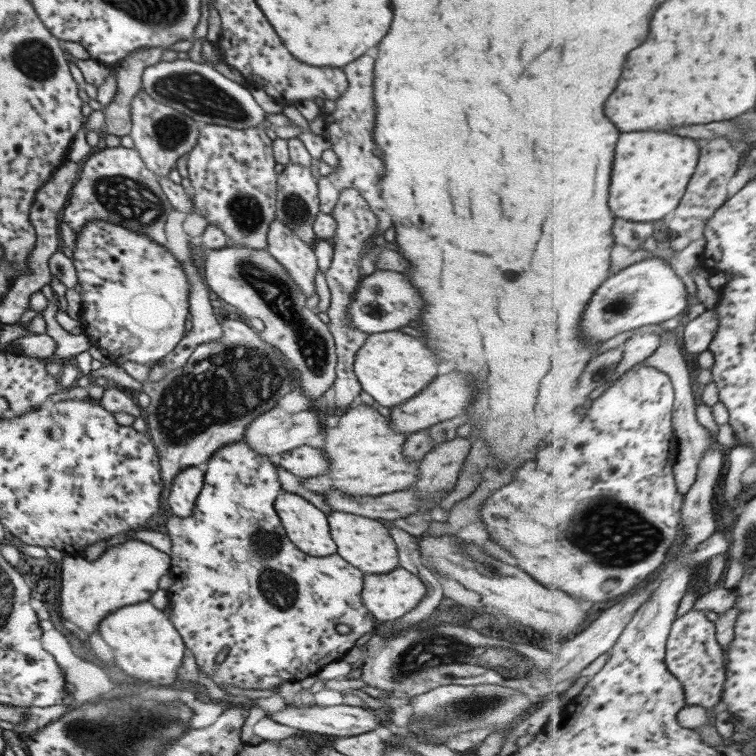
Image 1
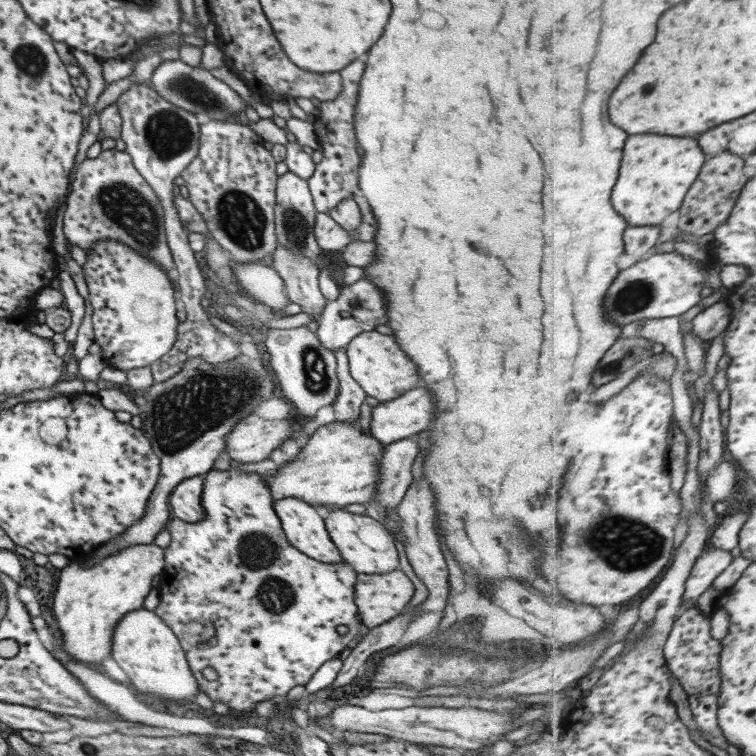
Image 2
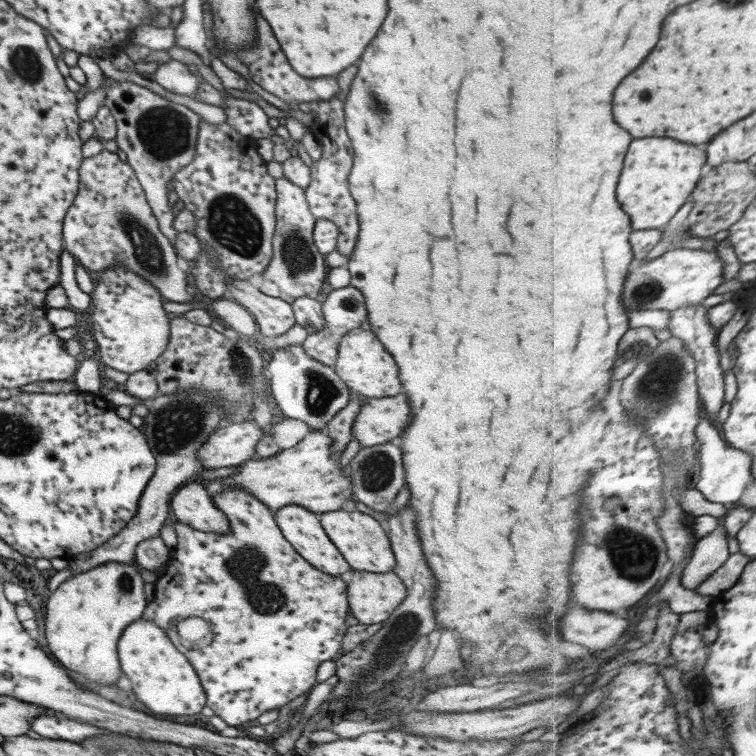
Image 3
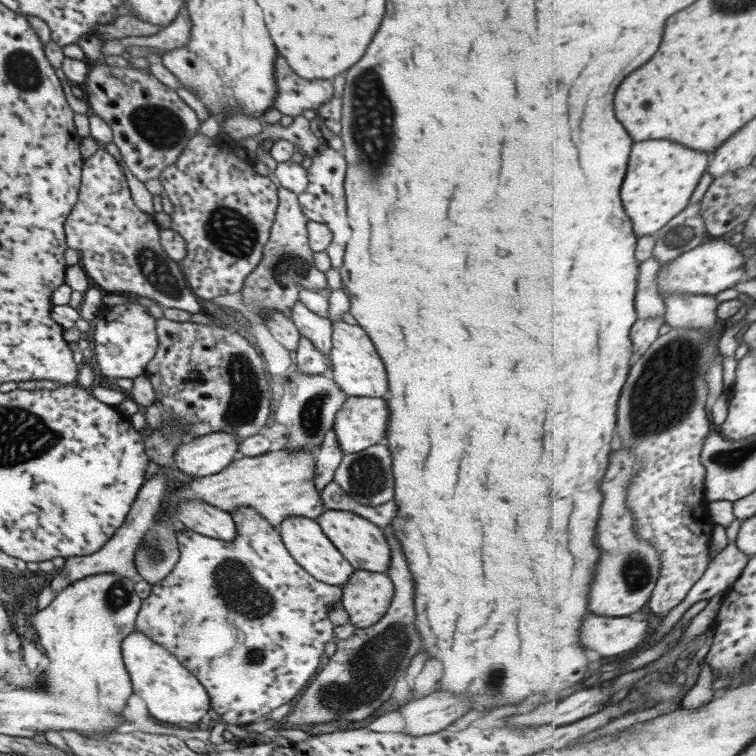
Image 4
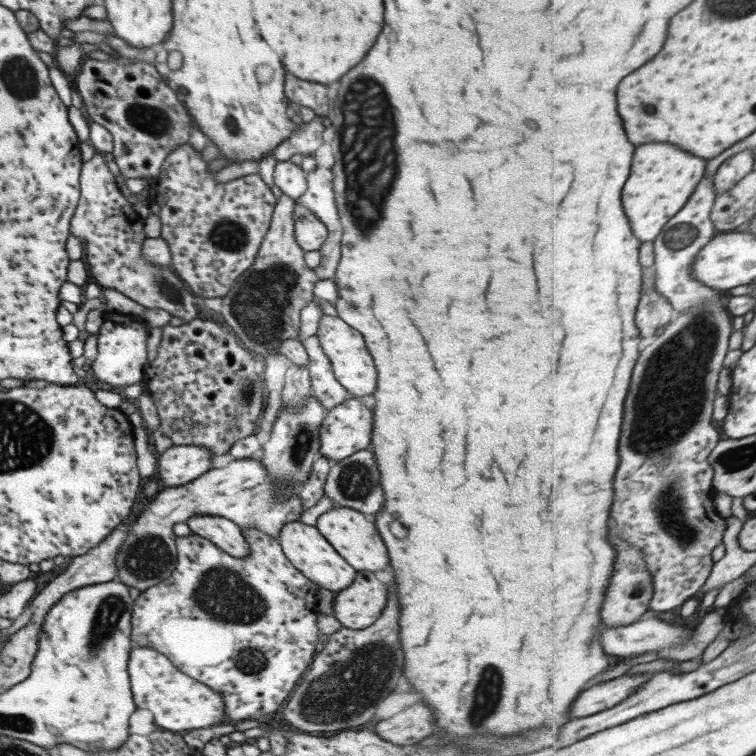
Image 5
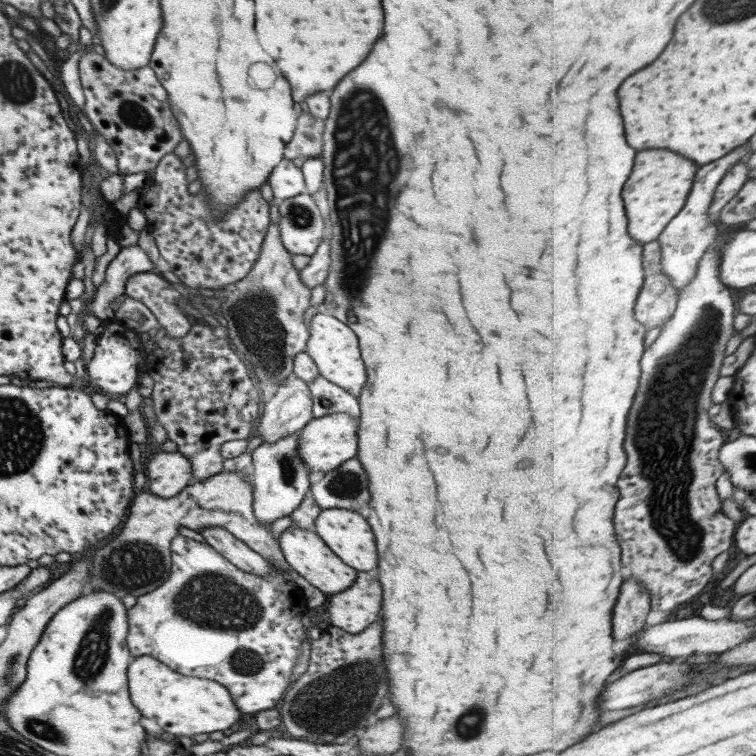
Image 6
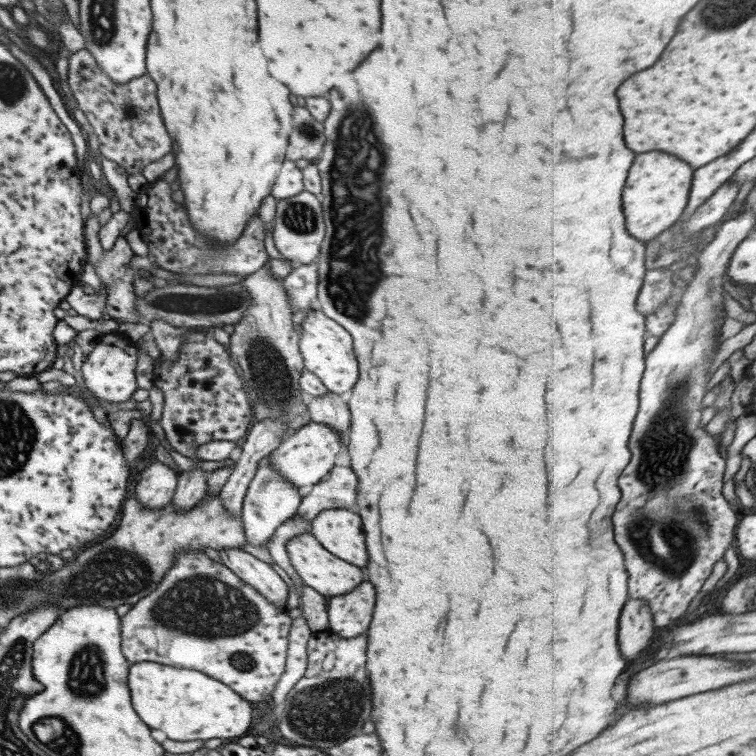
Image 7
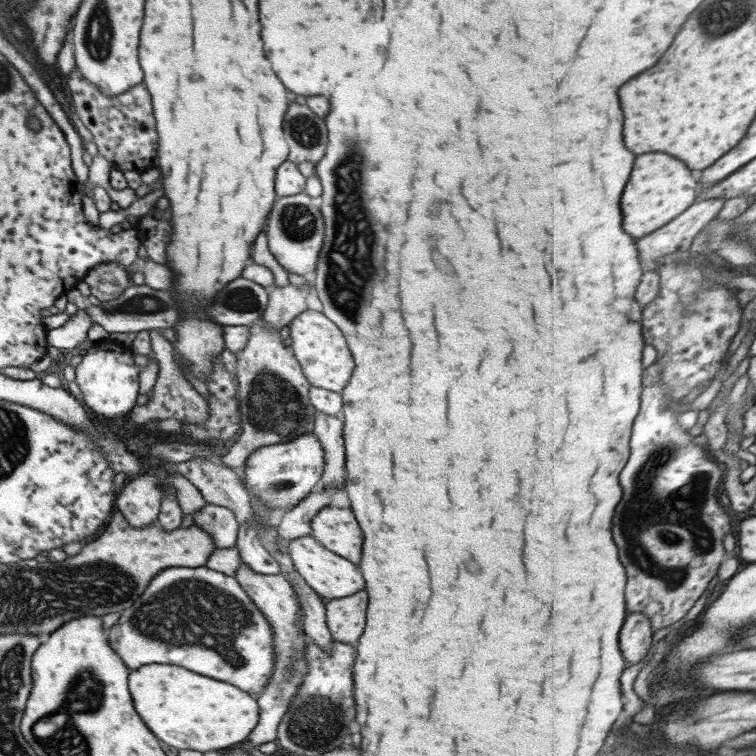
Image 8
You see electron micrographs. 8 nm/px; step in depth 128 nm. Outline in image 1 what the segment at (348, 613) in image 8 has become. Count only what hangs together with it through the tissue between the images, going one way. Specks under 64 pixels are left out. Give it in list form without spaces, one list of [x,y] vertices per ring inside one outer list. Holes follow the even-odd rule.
[[[398,566],[385,574],[363,576],[360,599],[379,624],[401,618],[425,597],[425,590],[412,572]]]

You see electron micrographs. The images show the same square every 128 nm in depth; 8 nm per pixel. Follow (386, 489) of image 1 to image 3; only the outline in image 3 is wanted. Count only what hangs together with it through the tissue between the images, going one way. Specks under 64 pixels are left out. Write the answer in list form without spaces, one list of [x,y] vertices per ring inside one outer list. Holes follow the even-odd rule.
[[[315,429],[307,433],[297,445],[289,449],[281,449],[268,458],[254,458],[237,466],[236,473],[223,480],[221,490],[243,490],[253,495],[267,506],[272,513],[283,506],[303,506],[305,510],[316,516],[328,511],[349,508],[353,500],[351,478],[345,468],[339,466],[338,460],[329,458],[329,445],[332,438],[327,429]]]

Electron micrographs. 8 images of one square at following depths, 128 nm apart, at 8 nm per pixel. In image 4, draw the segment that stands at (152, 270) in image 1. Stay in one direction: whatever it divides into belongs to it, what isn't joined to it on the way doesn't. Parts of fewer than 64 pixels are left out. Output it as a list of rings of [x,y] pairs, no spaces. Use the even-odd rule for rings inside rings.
[[[125,302],[119,305],[99,309],[92,320],[93,340],[90,344],[95,353],[95,362],[102,376],[111,378],[135,378],[143,375],[147,363],[153,358],[158,345],[155,321],[146,306],[137,302]]]

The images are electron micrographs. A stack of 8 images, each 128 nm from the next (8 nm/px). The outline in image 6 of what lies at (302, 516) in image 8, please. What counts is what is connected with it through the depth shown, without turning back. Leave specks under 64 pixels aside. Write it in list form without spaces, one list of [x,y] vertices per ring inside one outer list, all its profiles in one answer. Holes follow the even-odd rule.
[[[352,457],[339,464],[337,468],[333,468],[331,472],[313,479],[309,492],[311,492],[314,501],[318,504],[317,508],[319,510],[343,508],[363,513],[370,499],[369,492],[367,492],[367,479],[364,473],[363,466],[355,460],[355,457]]]

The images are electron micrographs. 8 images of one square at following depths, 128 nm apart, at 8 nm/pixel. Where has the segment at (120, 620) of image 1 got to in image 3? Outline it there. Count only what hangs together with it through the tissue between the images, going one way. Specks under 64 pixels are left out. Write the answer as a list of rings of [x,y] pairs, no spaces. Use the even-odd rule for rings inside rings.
[[[139,617],[127,624],[116,642],[116,653],[120,672],[130,680],[132,692],[153,714],[187,716],[199,712],[206,704],[192,666],[154,622]]]

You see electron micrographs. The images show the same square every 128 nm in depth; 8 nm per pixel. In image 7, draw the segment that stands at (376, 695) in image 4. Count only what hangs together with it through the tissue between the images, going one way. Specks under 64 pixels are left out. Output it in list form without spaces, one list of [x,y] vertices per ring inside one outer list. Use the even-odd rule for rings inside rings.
[[[329,628],[312,633],[306,644],[305,672],[278,710],[277,730],[285,740],[326,751],[357,735],[369,721],[372,704],[365,670],[367,637],[367,630],[353,638],[341,638]]]

